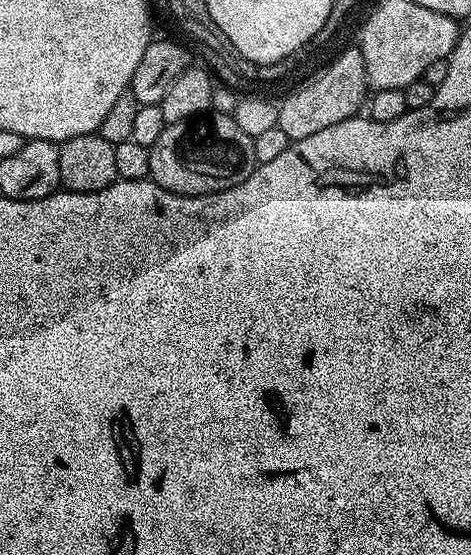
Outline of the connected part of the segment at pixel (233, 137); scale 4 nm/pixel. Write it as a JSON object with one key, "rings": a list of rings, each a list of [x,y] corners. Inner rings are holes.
{"rings":[[[209,111],[190,120],[165,124],[158,142],[148,149],[149,177],[179,196],[205,196],[238,186],[257,168],[252,137],[242,134],[232,116]]]}

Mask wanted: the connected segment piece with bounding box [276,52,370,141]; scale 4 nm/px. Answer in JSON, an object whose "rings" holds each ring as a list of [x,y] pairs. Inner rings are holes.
{"rings":[[[348,52],[341,57],[335,67],[330,67],[327,71],[318,70],[313,74],[305,84],[298,85],[284,101],[279,101],[280,113],[276,122],[288,135],[289,141],[310,138],[310,134],[318,134],[330,126],[338,126],[338,122],[346,122],[365,107],[370,89],[366,72],[361,68],[360,56],[356,52]]]}

